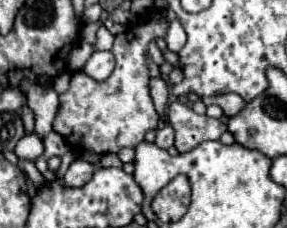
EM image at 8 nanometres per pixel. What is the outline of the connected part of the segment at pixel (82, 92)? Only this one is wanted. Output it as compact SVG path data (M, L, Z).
M140 18L128 30L114 40L116 68L108 80L96 82L94 78L84 78L84 72L74 72L70 88L60 94L60 110L54 120L54 130L66 138L70 144L82 144L98 154L118 152L122 148L136 148L148 130L158 128L158 112L154 110L150 98L150 70L146 64L148 42L164 38L168 32L168 22L158 18Z

